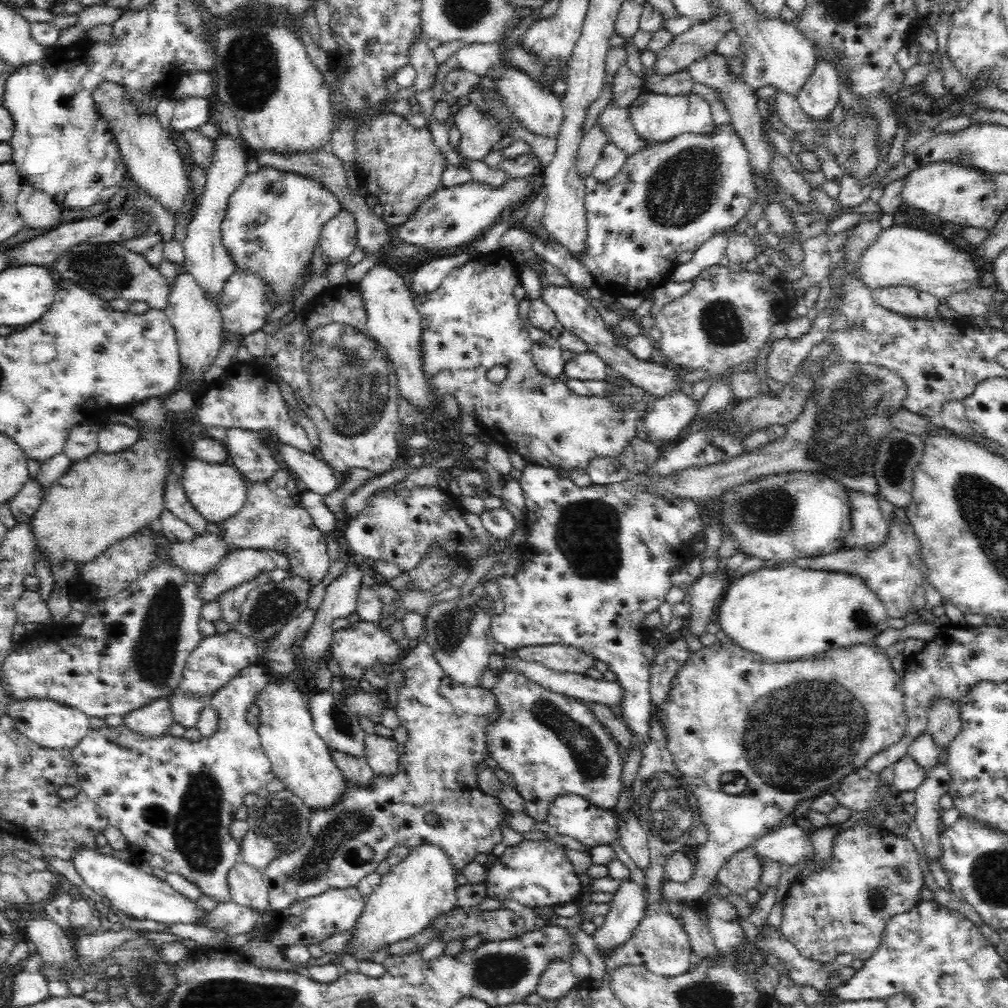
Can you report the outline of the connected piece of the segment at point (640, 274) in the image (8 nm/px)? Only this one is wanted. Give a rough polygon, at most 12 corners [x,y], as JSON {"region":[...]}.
{"region":[[732,124],[644,144],[585,182],[588,271],[611,299],[756,202]]}

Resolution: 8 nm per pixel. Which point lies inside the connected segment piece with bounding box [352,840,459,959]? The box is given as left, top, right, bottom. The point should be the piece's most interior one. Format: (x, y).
(422, 887)

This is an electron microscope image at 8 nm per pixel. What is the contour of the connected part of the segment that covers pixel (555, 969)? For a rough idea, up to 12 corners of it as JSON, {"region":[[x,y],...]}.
{"region":[[554,962],[536,993],[558,1002],[577,986],[571,966]]}

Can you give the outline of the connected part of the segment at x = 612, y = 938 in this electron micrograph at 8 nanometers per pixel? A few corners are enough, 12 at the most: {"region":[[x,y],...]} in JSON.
{"region":[[621,882],[593,934],[605,962],[634,936],[647,911],[643,891]]}

